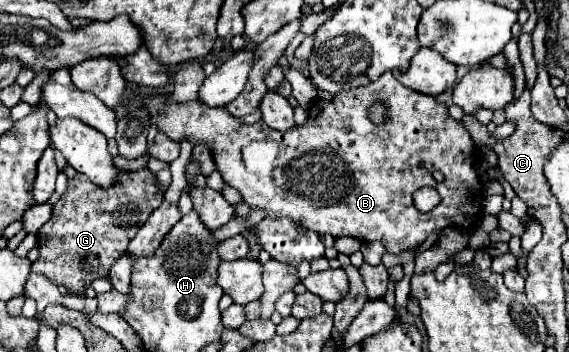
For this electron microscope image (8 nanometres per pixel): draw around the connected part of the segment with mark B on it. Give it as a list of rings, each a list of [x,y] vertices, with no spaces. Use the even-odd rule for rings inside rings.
[[[384,73],[384,77],[376,79],[372,85],[360,89],[342,89],[342,93],[336,93],[334,99],[318,99],[308,109],[306,123],[294,125],[284,133],[268,129],[264,121],[246,125],[234,119],[226,109],[212,109],[198,101],[166,105],[166,95],[160,95],[152,97],[146,107],[158,123],[158,129],[174,141],[182,141],[186,137],[192,145],[206,143],[214,153],[216,169],[222,173],[226,185],[238,189],[252,209],[266,211],[266,217],[270,219],[288,217],[296,225],[316,231],[320,237],[354,237],[362,243],[380,241],[388,253],[400,255],[404,251],[418,249],[432,233],[440,233],[446,227],[472,231],[482,215],[484,187],[476,173],[478,151],[468,129],[462,121],[450,117],[444,103],[404,87],[392,73]],[[376,99],[384,99],[388,103],[386,125],[374,125],[368,119],[368,107]],[[434,171],[440,171],[444,181],[436,181],[432,177]],[[426,185],[434,187],[442,201],[432,211],[420,213],[414,207],[412,193]]]

